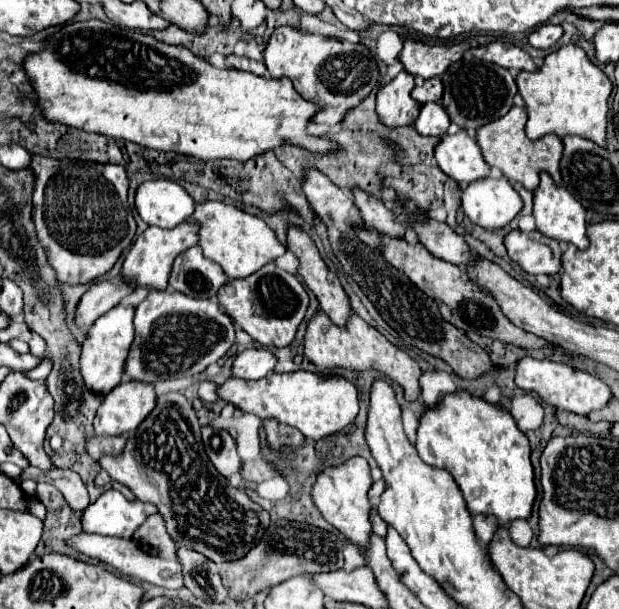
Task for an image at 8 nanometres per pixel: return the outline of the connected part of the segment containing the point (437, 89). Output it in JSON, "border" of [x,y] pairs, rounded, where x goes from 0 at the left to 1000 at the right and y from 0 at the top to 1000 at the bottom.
{"border":[[[709,128],[700,131],[687,131],[683,141],[670,141],[664,158],[677,167],[677,171],[690,171],[690,167],[709,167],[716,154],[716,138]]]}

